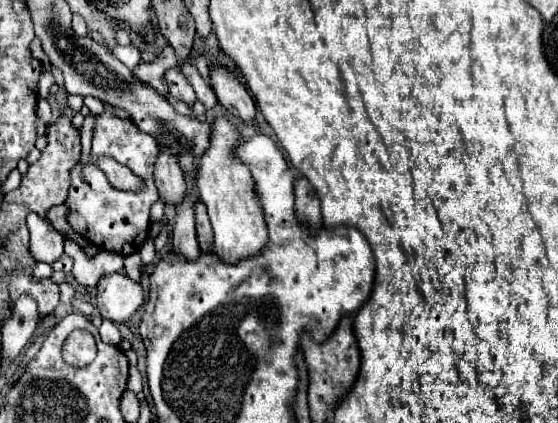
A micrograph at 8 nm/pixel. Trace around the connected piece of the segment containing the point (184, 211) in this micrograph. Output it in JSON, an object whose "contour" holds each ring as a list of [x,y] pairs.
{"contour":[[[188,196],[182,206],[176,210],[176,220],[172,228],[172,254],[178,254],[186,260],[198,260],[200,248],[196,242],[196,230],[194,230],[194,212],[192,204],[198,198]]]}

